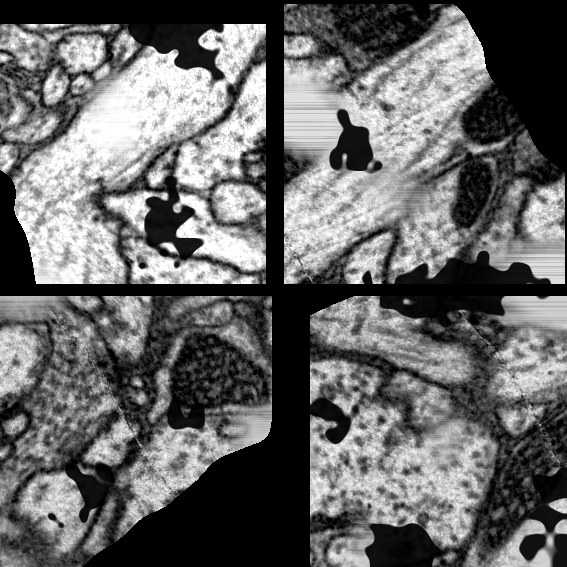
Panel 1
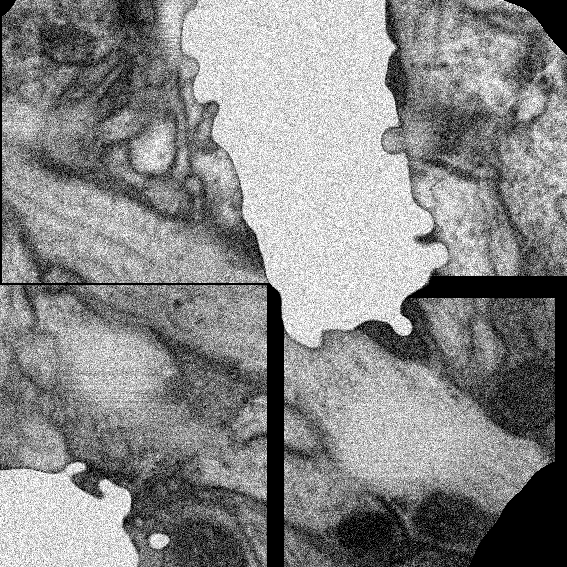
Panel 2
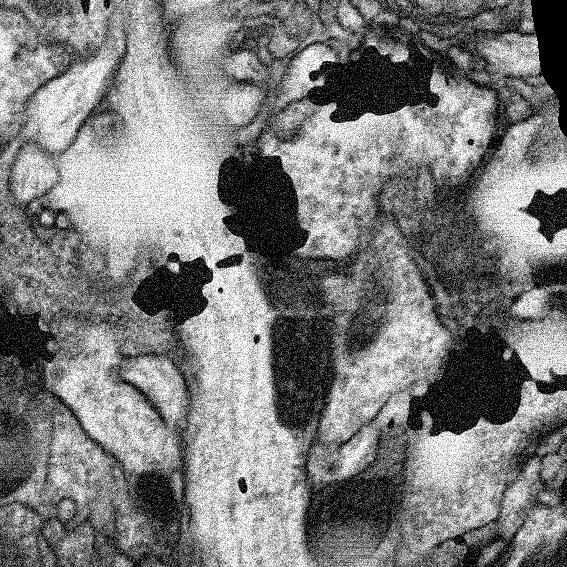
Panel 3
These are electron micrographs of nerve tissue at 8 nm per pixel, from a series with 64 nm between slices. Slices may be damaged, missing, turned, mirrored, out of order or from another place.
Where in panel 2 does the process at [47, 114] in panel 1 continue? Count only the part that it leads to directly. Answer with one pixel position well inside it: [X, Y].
[86, 153]

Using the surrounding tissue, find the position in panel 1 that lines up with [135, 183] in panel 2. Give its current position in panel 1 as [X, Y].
[109, 69]

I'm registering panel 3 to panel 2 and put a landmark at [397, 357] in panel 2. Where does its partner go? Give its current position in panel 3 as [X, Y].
[277, 419]

